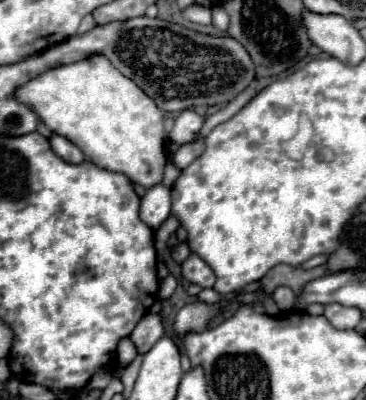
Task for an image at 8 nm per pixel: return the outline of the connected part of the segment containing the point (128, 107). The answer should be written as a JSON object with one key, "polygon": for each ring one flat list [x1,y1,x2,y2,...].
{"polygon":[[94,54,82,62,56,66,16,88,18,102,32,108,54,132,70,138,100,168,122,172,134,184,152,188,162,182,166,156,164,112,136,82,120,74,106,56]]}

